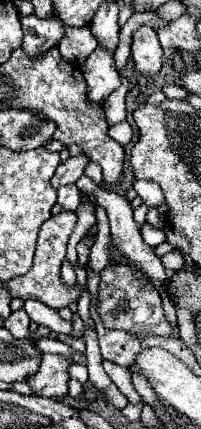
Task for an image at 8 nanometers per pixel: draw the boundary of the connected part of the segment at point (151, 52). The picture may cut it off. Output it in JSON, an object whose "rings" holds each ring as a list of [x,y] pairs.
{"rings":[[[139,27],[133,33],[131,57],[141,75],[157,75],[163,65],[163,47],[151,27]]]}

